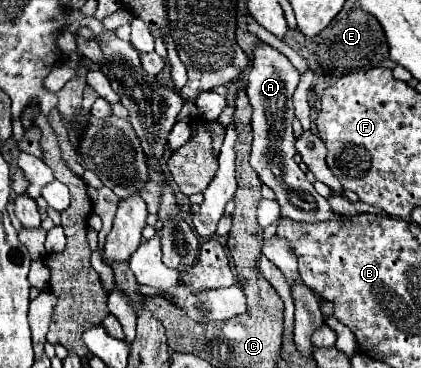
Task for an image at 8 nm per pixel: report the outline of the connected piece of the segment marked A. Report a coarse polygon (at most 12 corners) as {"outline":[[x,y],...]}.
{"outline":[[253,50],[251,166],[299,222],[331,216],[293,156],[299,74]]}

